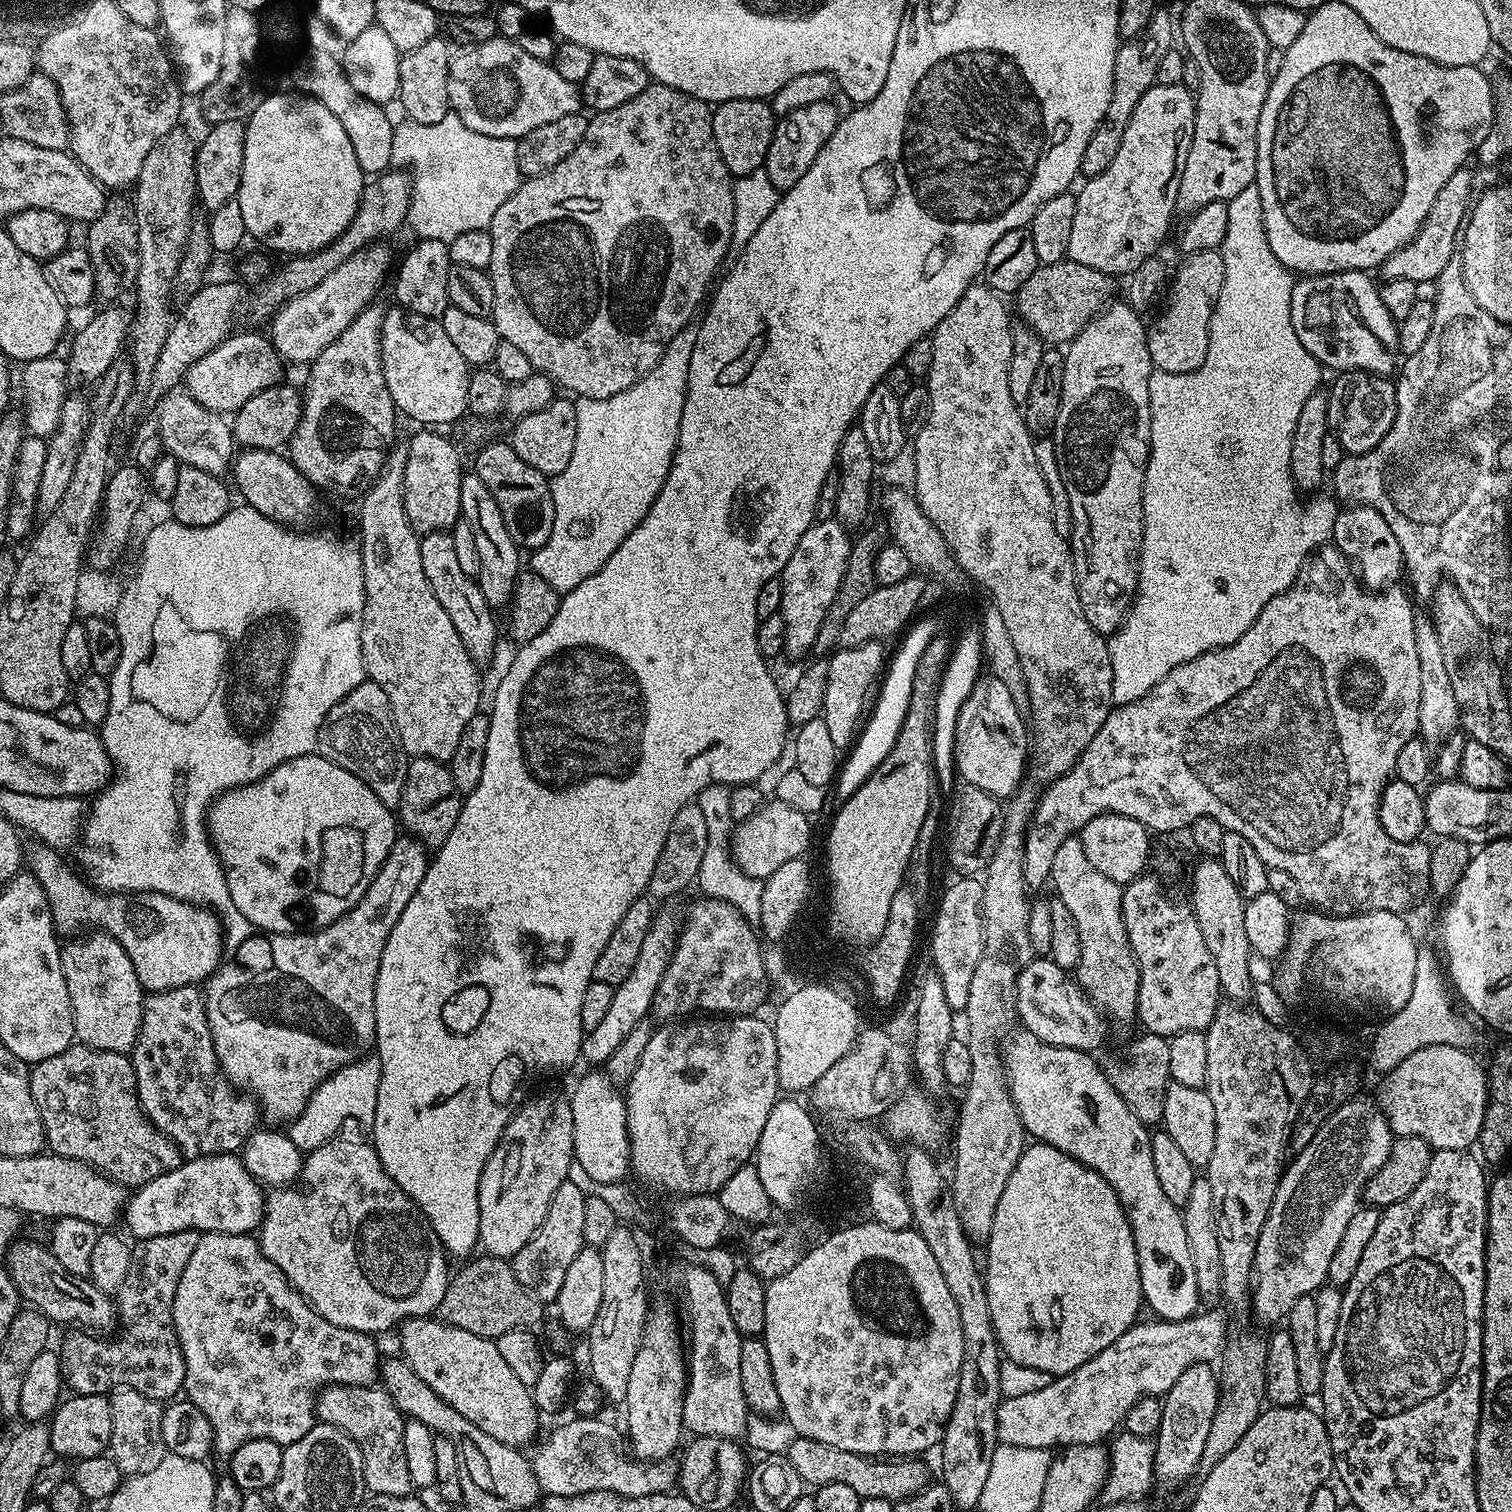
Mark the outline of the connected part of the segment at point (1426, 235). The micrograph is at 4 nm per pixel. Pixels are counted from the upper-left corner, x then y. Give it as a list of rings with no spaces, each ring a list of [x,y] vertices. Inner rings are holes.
[[[1463,167],[1450,174],[1450,179],[1444,183],[1442,190],[1438,190],[1438,198],[1434,198],[1434,206],[1430,206],[1430,214],[1426,214],[1424,225],[1416,231],[1415,238],[1394,254],[1390,254],[1390,258],[1386,258],[1382,265],[1384,280],[1410,278],[1410,282],[1427,285],[1427,280],[1428,283],[1436,281],[1438,274],[1442,274],[1442,269],[1446,267],[1446,262],[1450,262],[1450,258],[1457,255],[1458,241],[1474,203],[1472,176],[1468,171],[1467,167]]]

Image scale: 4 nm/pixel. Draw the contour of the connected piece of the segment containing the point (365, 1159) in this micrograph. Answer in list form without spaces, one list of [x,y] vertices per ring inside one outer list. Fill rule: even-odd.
[[[367,1150],[368,1152],[328,1151],[307,1153],[304,1165],[300,1167],[298,1183],[295,1186],[285,1186],[273,1191],[267,1197],[264,1206],[264,1220],[258,1229],[260,1249],[266,1254],[266,1258],[270,1258],[270,1262],[274,1262],[274,1266],[278,1266],[278,1270],[282,1270],[284,1277],[292,1283],[296,1291],[304,1296],[312,1309],[322,1314],[326,1322],[334,1322],[334,1326],[342,1326],[355,1332],[377,1334],[376,1332],[384,1332],[387,1328],[395,1329],[404,1321],[412,1319],[413,1316],[432,1316],[439,1309],[450,1279],[450,1268],[448,1272],[450,1257],[444,1251],[444,1246],[437,1238],[436,1231],[428,1225],[428,1219],[421,1214],[420,1207],[413,1202],[411,1196],[407,1196],[401,1190],[398,1182],[390,1178],[390,1174],[386,1174],[375,1150]]]

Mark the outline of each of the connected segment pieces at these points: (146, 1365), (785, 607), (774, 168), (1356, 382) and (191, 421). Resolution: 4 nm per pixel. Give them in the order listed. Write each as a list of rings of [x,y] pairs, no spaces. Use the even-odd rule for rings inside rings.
[[[182,1230],[141,1240],[135,1245],[126,1282],[114,1296],[118,1324],[124,1327],[120,1336],[103,1340],[100,1337],[103,1335],[76,1330],[73,1336],[65,1338],[64,1345],[59,1345],[60,1375],[75,1395],[103,1396],[118,1388],[133,1388],[138,1394],[146,1394],[146,1398],[161,1402],[181,1395],[186,1362],[172,1320],[172,1307],[182,1270],[186,1270],[186,1262],[190,1262],[190,1254],[194,1254],[200,1238],[199,1232]]]
[[[835,518],[816,520],[806,534],[798,538],[798,546],[794,546],[790,562],[786,562],[784,571],[778,577],[782,586],[782,603],[778,614],[786,622],[784,652],[787,655],[804,656],[812,652],[818,630],[822,630],[822,622],[838,594],[838,586],[842,586],[853,543],[849,529]]]
[[[832,100],[813,102],[811,106],[802,106],[799,110],[777,119],[770,150],[766,154],[763,166],[764,173],[770,178],[770,182],[774,182],[776,188],[787,190],[794,187],[802,178],[802,174],[810,170],[822,146],[830,142],[830,134],[834,134],[842,119],[842,112],[834,105]]]
[[[1341,372],[1335,377],[1328,393],[1328,430],[1338,438],[1349,456],[1361,456],[1374,450],[1386,438],[1396,417],[1396,385],[1388,376],[1376,376],[1372,372]]]
[[[186,390],[165,392],[159,397],[160,405],[156,408],[156,428],[158,439],[164,444],[165,453],[169,457],[180,460],[181,465],[189,464],[198,470],[206,470],[206,474],[223,477],[231,469],[234,459],[234,441],[231,423],[221,413],[202,406]]]

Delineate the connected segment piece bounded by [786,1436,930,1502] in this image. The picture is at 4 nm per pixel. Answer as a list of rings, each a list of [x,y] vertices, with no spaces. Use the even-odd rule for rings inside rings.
[[[797,1436],[786,1453],[790,1466],[802,1474],[805,1485],[819,1486],[830,1482],[843,1482],[851,1486],[861,1500],[886,1498],[890,1501],[905,1500],[928,1487],[928,1468],[920,1458],[869,1458],[850,1450],[838,1450],[838,1446],[826,1446],[826,1442],[814,1442],[814,1438]]]

